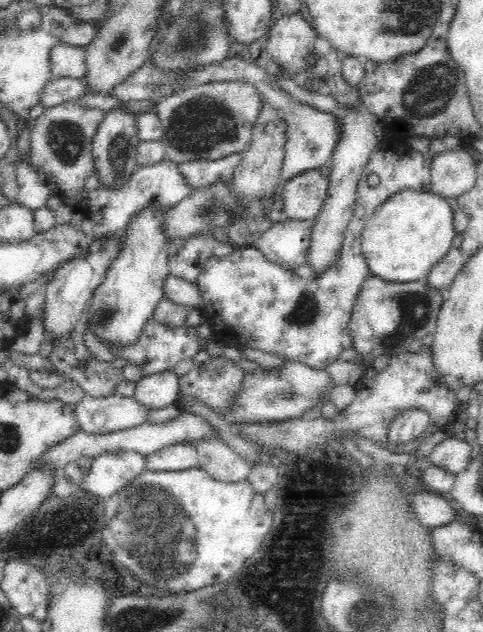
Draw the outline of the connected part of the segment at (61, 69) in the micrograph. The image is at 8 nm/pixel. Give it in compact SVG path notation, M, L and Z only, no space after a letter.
M61 41L52 47L49 60L53 77L86 76L85 46L72 46Z

